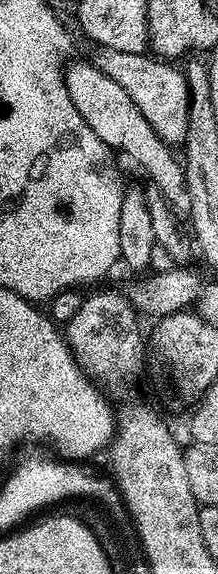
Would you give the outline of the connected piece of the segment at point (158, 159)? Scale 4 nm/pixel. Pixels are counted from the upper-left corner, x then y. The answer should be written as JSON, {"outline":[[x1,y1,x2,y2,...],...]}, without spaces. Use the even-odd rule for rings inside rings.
{"outline":[[91,61,74,62,66,66,63,73,69,97,80,112,89,128,96,134,99,143,114,148,128,156,150,176,153,184,160,190,163,198,182,216,189,215,191,194,186,188,186,173,183,163,172,155,171,145,155,132,140,108,125,93,118,82,108,78,101,68]]}

